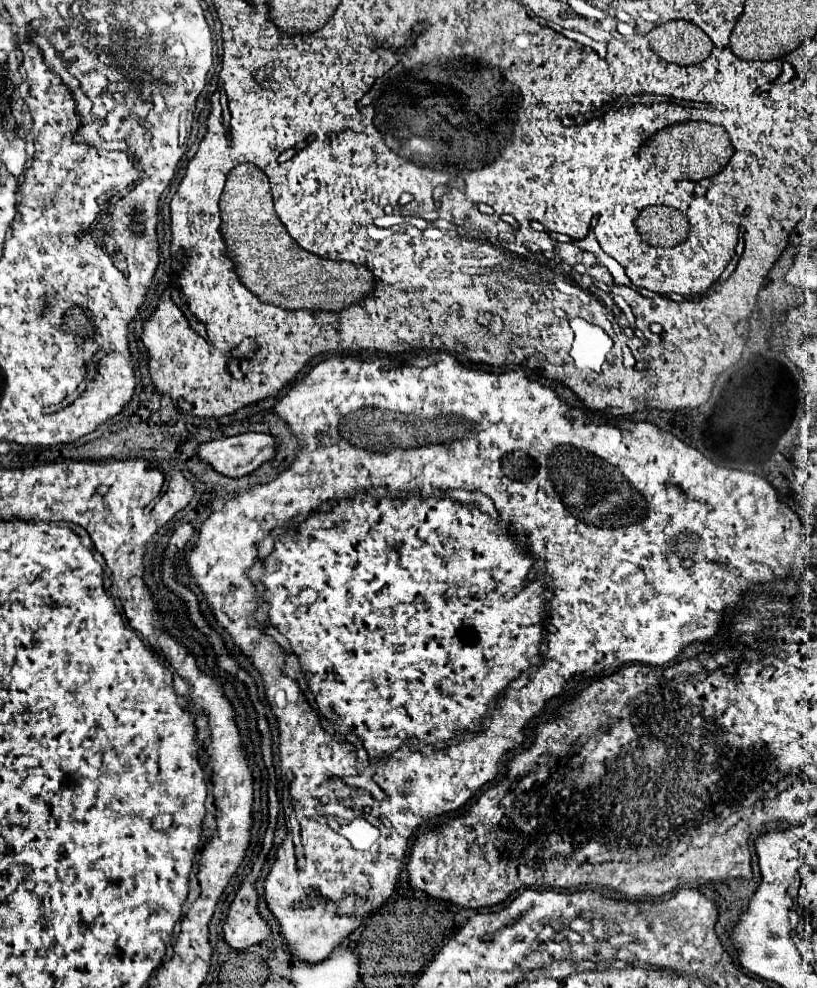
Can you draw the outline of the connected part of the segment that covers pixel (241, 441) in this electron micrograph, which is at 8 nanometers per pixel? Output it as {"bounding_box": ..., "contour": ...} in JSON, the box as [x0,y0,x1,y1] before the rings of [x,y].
{"bounding_box":[197,433,277,479],"contour":[[[243,433],[197,447],[197,457],[209,463],[219,475],[237,479],[273,459],[277,441],[265,433]]]}

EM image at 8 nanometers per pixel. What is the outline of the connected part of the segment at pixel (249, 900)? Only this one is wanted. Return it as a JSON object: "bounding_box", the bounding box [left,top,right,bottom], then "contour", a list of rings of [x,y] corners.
{"bounding_box":[223,861,271,951],"contour":[[[265,861],[254,863],[251,872],[237,891],[223,925],[225,943],[235,951],[245,951],[247,947],[257,945],[271,935],[269,925],[257,913],[257,893],[253,887],[264,863]]]}

